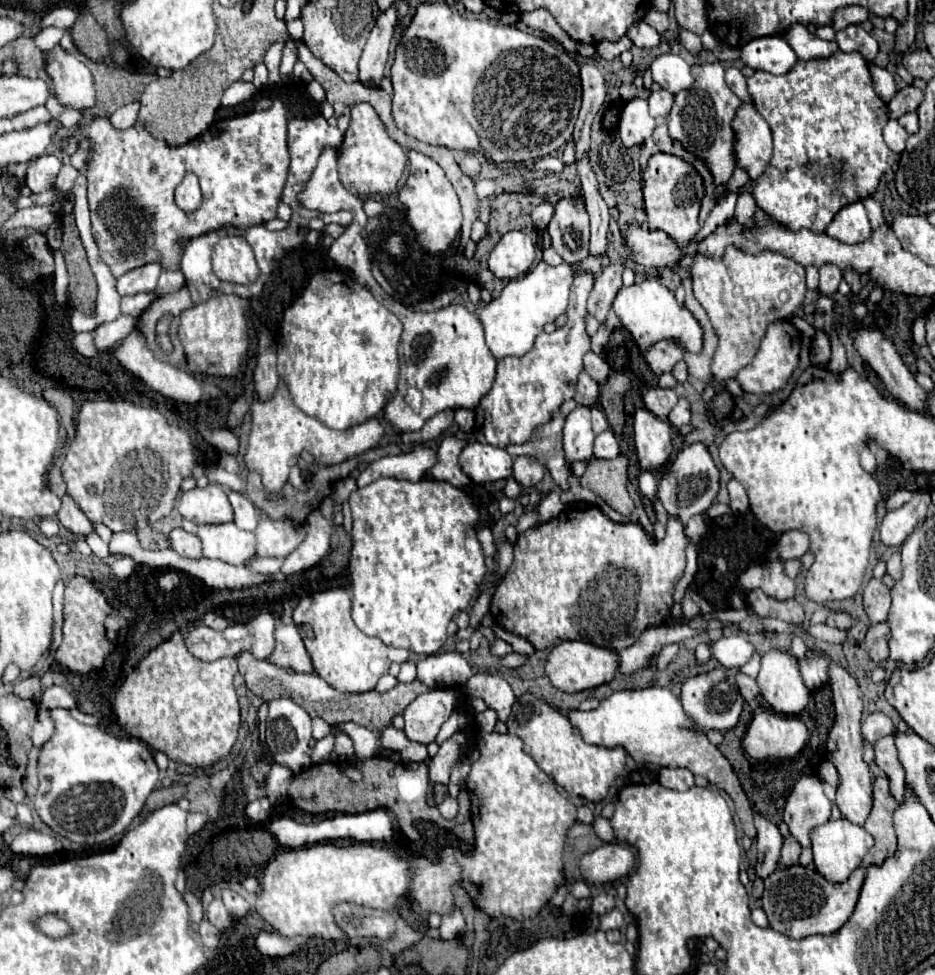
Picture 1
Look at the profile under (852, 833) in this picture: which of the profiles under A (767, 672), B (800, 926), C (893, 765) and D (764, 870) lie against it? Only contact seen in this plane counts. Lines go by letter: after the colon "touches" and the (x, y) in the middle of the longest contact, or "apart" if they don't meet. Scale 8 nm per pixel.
A: apart
B: touches (833, 882)
C: apart
D: apart

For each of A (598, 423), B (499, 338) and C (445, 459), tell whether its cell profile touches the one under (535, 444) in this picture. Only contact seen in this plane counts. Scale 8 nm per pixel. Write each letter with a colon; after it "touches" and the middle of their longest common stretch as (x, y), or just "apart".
A: apart
B: apart
C: apart

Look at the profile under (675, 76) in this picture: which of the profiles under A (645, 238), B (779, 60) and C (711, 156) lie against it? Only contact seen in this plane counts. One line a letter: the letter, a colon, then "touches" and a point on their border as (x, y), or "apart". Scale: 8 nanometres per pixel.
A: apart
B: apart
C: touches (691, 83)

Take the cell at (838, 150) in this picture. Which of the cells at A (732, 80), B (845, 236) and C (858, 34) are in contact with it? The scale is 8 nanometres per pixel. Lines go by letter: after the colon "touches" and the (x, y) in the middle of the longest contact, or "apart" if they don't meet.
A: touches (749, 91)
B: touches (839, 210)
C: touches (857, 52)

